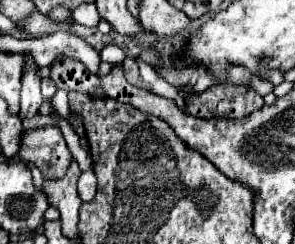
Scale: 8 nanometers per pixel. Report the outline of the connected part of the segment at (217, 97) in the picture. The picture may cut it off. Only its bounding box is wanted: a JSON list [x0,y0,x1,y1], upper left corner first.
[186,86,264,118]

